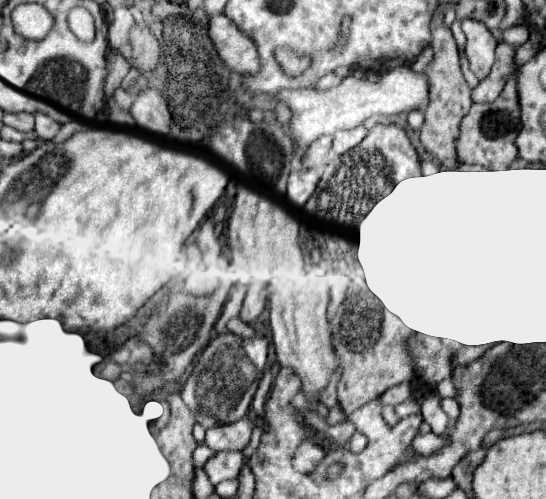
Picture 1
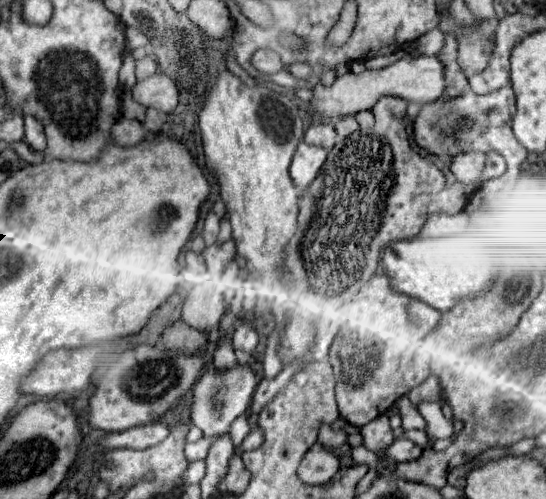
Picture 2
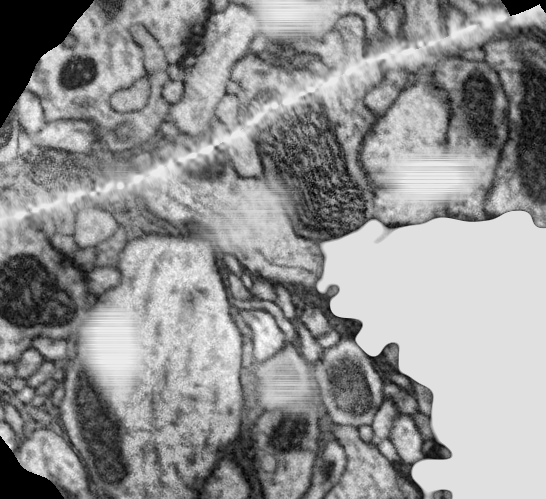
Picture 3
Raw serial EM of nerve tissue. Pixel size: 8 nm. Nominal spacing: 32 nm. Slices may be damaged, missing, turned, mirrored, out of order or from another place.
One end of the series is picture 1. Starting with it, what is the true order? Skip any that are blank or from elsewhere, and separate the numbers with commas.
1, 3, 2

